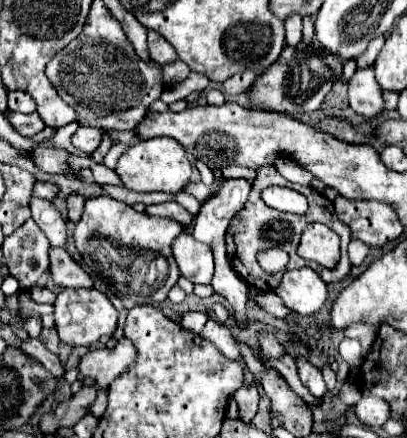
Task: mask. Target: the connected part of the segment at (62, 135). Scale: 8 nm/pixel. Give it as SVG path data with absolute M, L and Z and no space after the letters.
M74 121L65 127L57 129L54 135L51 135L45 143L51 145L51 147L59 147L61 149L67 150L70 154L74 154L81 157L86 157L85 153L81 153L78 149L75 149L71 142L71 137L78 128L77 121Z

